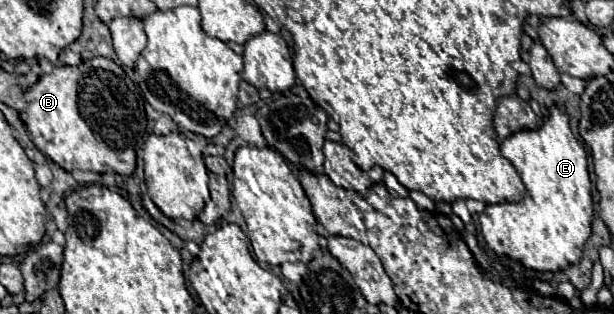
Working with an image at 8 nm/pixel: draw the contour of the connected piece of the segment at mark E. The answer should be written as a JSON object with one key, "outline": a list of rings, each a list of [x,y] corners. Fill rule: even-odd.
{"outline":[[[555,103],[547,117],[543,117],[543,125],[535,131],[519,131],[501,141],[501,155],[511,161],[517,169],[523,185],[525,199],[519,203],[499,203],[487,205],[479,215],[481,233],[485,237],[487,247],[499,257],[509,257],[519,261],[525,269],[533,271],[563,271],[569,265],[579,263],[583,255],[583,245],[591,235],[591,219],[593,219],[593,199],[591,199],[591,179],[587,171],[587,153],[575,135],[569,129],[569,117],[563,111],[563,105]]]}

